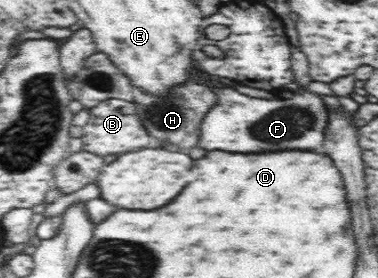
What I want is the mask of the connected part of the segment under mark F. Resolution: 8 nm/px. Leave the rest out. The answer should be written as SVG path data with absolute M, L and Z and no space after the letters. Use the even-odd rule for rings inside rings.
M219 84L212 86L217 94L218 104L206 114L202 122L198 146L204 150L224 152L280 152L294 150L317 152L323 145L329 126L329 111L322 99L308 91L308 100L302 96L284 99L264 99L244 96L233 87Z

